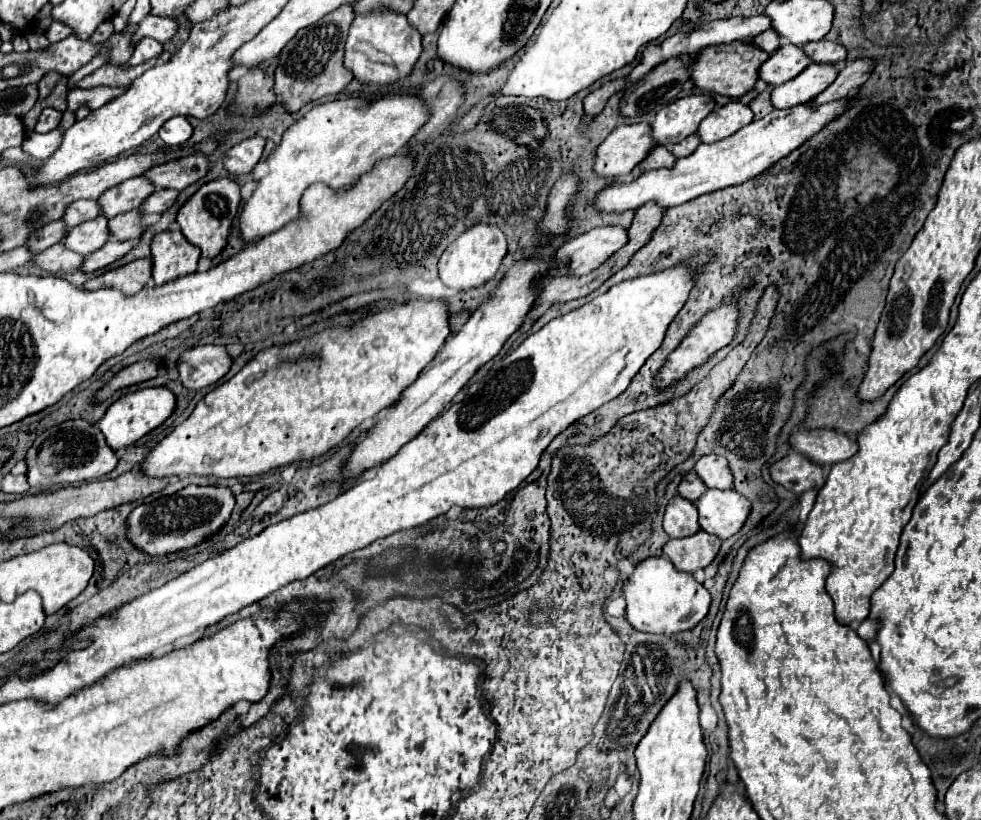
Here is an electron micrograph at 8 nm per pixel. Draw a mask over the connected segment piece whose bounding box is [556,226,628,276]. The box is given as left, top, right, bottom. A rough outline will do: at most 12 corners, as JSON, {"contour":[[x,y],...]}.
{"contour":[[622,226],[592,228],[564,242],[570,274],[584,276],[628,242]]}

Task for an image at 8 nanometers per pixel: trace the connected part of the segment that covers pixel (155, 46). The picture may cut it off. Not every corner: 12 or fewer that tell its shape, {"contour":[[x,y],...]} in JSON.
{"contour":[[154,38],[136,44],[128,66],[158,56],[162,44]]}

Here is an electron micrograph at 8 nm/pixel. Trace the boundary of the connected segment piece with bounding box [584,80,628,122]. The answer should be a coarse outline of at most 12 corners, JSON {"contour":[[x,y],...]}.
{"contour":[[612,80],[584,98],[584,122],[606,106],[628,80]]}

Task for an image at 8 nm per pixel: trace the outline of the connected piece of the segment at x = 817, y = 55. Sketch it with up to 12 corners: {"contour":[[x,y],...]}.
{"contour":[[830,40],[808,42],[804,52],[814,62],[842,62],[846,50]]}

